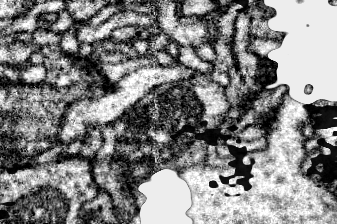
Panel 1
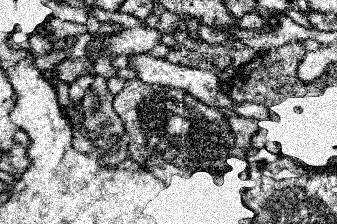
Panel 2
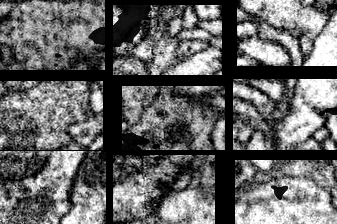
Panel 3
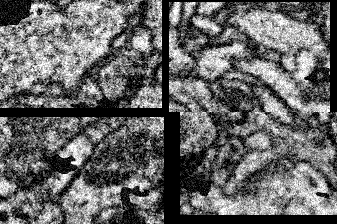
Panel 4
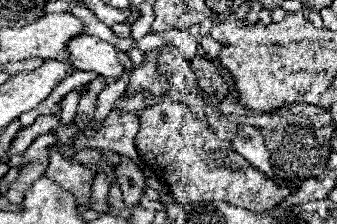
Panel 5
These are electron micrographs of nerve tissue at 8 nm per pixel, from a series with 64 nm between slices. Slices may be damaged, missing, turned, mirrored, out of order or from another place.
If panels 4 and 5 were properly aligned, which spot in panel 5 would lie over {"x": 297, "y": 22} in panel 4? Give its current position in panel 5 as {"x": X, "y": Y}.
{"x": 32, "y": 20}

